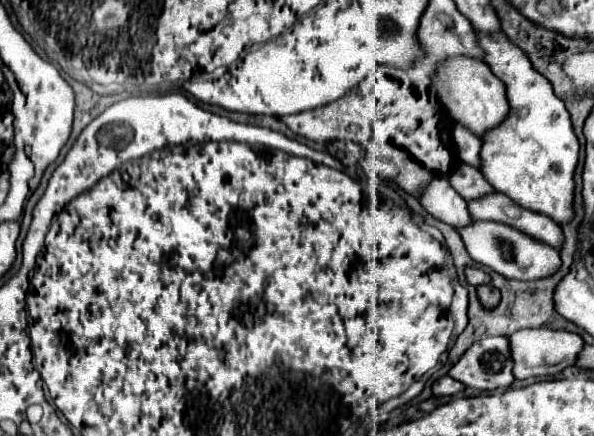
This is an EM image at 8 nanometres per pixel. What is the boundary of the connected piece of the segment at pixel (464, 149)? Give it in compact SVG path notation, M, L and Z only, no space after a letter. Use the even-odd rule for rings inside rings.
M455 123L453 127L453 145L455 145L455 155L463 163L481 169L481 139L477 139L471 131L467 131L459 123Z

